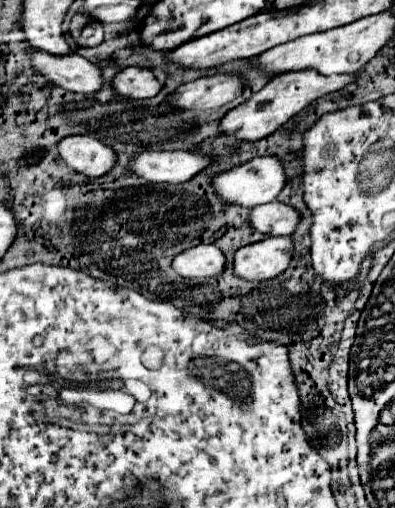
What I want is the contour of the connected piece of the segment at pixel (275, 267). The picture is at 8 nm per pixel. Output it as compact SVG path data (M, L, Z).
M266 237L236 251L234 273L248 281L272 279L286 271L294 255L292 237Z

